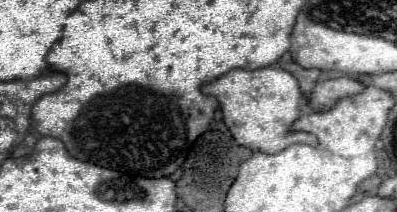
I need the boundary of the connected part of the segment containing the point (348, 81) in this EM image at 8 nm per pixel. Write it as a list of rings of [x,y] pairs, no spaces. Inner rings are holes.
[[[342,76],[342,78],[332,78],[326,82],[318,82],[310,100],[310,106],[316,112],[326,112],[330,110],[338,100],[360,94],[366,86],[352,76]]]

